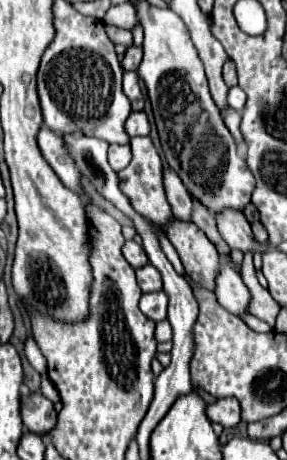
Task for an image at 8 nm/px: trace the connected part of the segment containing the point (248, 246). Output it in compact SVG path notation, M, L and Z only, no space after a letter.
M225 210L225 214L221 212L217 216L217 228L221 232L221 238L231 248L241 250L243 254L253 252L253 254L261 254L263 256L263 252L267 250L267 244L255 240L247 218L241 212L237 212L237 210Z

